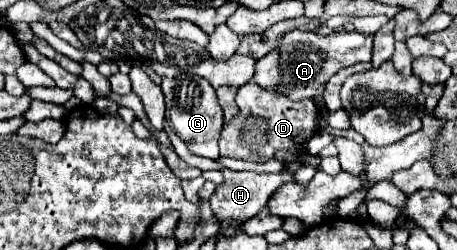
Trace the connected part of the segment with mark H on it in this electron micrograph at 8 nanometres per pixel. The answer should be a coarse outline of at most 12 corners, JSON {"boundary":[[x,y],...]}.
{"boundary":[[234,172],[210,196],[222,228],[256,216],[294,172]]}

